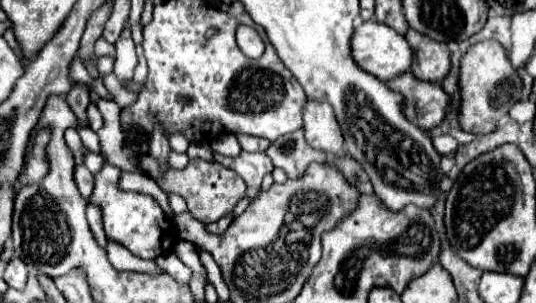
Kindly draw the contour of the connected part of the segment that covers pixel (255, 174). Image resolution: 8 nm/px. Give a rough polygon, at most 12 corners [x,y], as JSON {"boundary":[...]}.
{"boundary":[[240,151],[238,157],[216,155],[234,169],[256,197],[262,177],[274,169],[264,153]]}

